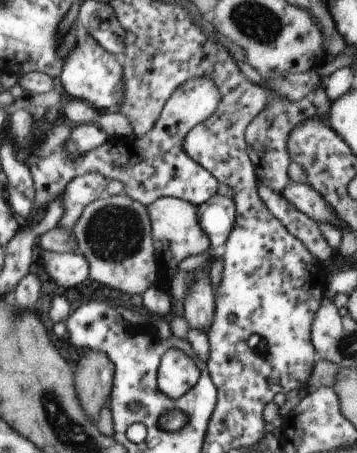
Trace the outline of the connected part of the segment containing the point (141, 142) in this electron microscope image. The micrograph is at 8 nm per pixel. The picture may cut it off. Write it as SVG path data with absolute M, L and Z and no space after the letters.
M209 76L189 78L182 81L167 97L160 114L143 136L130 136L125 140L105 138L97 148L85 151L85 154L73 156L68 152L68 140L71 126L59 118L53 124L45 125L38 146L28 157L27 170L33 181L33 212L23 224L29 224L39 208L45 208L52 200L59 199L67 189L67 184L78 176L99 172L105 180L118 180L122 184L122 192L127 198L136 200L146 207L161 197L180 198L193 206L207 203L217 192L218 180L202 165L184 152L184 139L196 124L212 115L220 104L220 89L216 81Z

